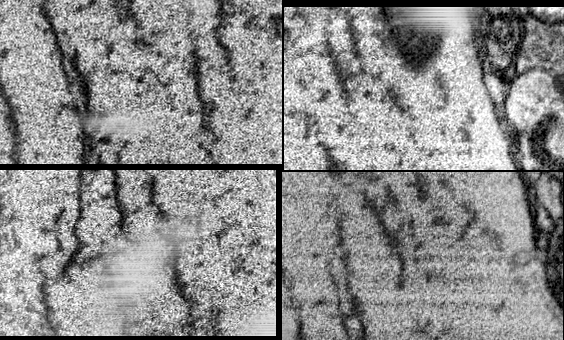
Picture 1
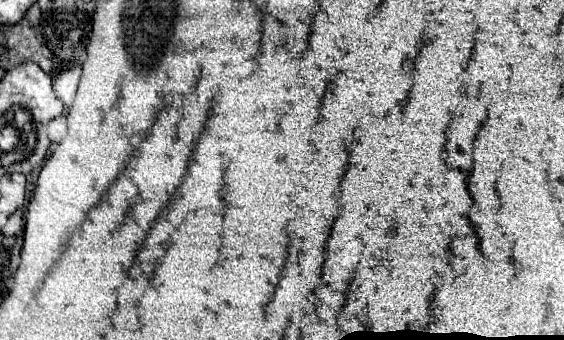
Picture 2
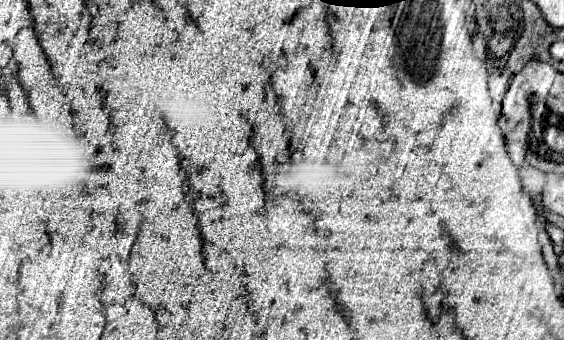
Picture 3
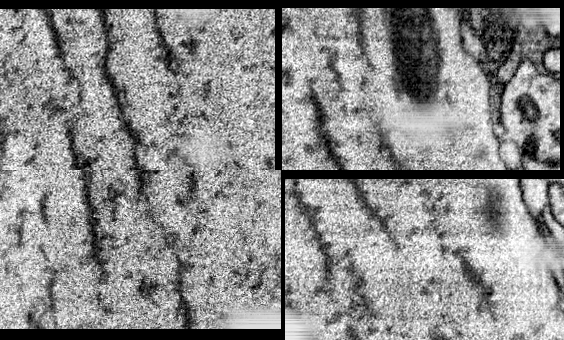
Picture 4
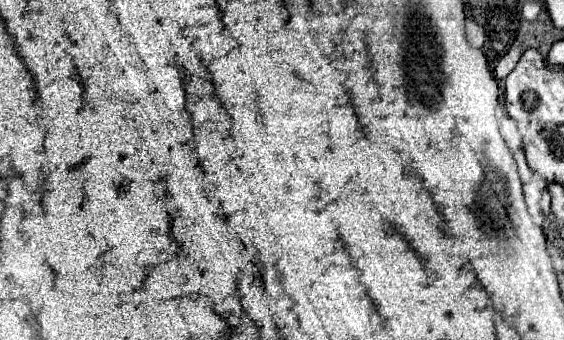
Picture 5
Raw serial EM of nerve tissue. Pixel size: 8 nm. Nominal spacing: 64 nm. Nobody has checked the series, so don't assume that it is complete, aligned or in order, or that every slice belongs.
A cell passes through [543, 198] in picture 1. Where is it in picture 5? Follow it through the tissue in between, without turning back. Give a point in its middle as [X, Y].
[563, 197]

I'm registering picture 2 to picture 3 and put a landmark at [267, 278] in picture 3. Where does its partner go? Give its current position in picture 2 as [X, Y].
[296, 278]

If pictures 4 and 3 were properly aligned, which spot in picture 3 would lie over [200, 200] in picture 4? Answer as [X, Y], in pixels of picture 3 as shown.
[201, 212]

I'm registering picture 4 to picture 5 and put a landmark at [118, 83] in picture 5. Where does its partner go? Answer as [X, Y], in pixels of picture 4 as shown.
[110, 92]

